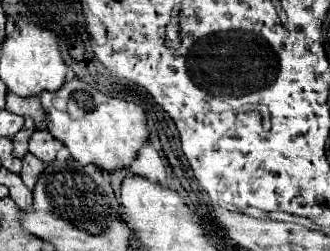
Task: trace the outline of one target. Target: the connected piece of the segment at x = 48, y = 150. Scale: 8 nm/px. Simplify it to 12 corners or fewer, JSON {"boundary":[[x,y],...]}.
{"boundary":[[35,131],[29,151],[43,163],[57,157],[61,141],[49,131]]}

